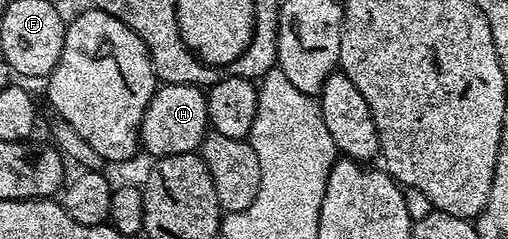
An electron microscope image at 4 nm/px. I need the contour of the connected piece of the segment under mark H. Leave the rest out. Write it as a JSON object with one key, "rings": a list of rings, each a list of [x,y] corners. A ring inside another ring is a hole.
{"rings":[[[161,84],[144,112],[140,124],[140,144],[143,152],[148,152],[152,159],[194,153],[199,150],[209,129],[208,98],[201,86]]]}

